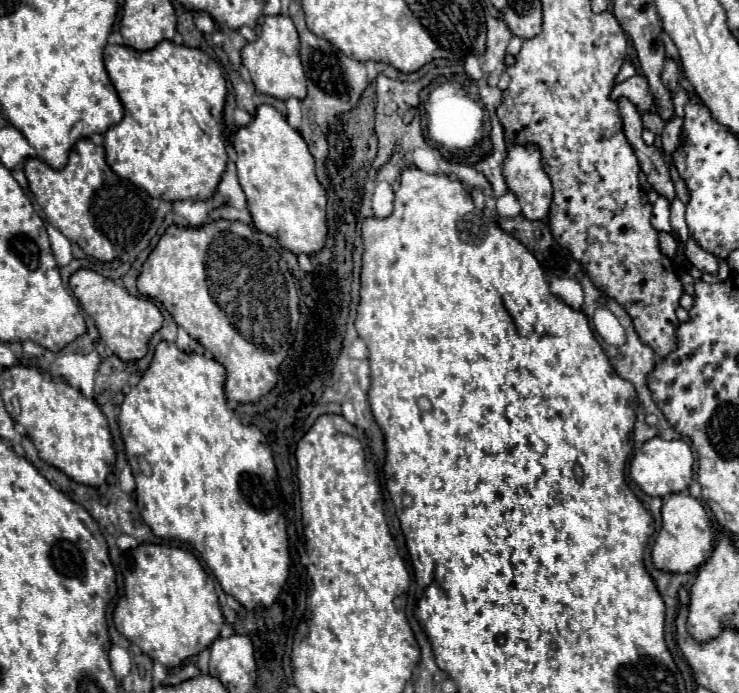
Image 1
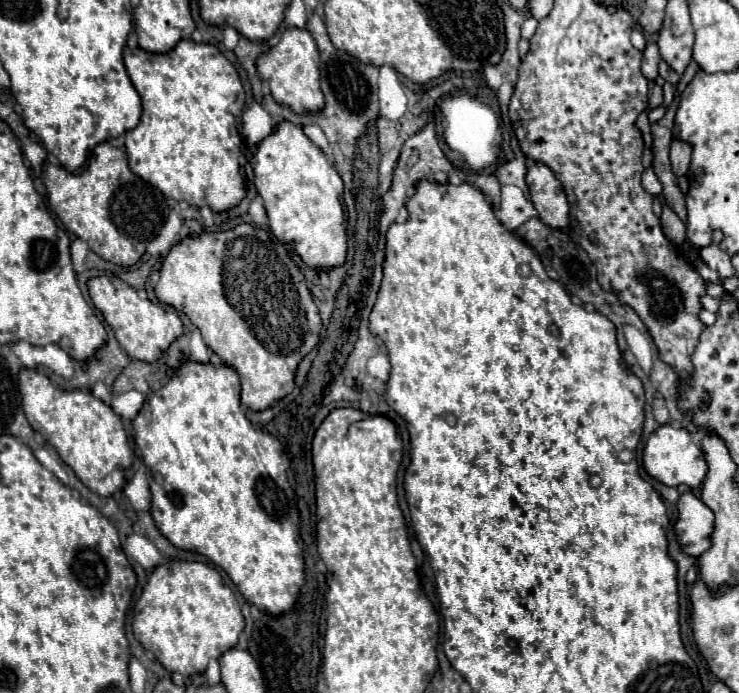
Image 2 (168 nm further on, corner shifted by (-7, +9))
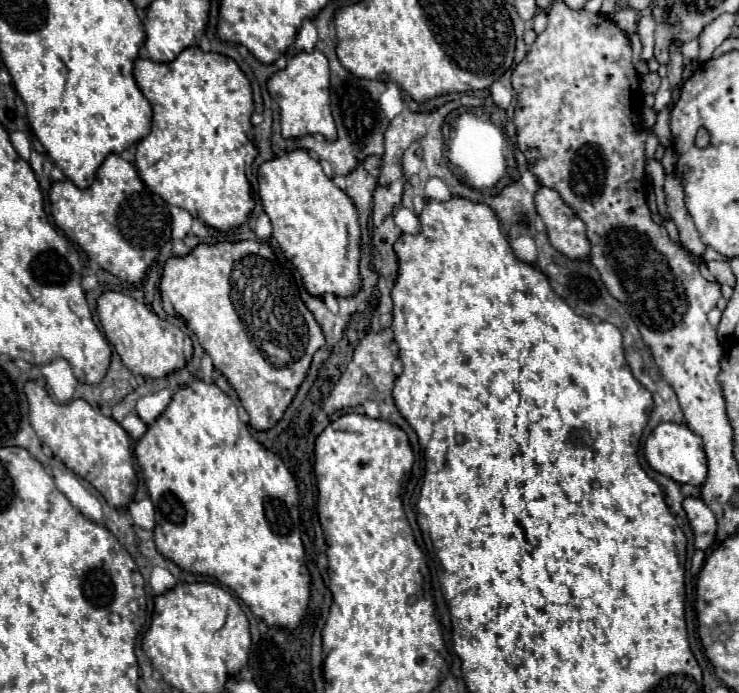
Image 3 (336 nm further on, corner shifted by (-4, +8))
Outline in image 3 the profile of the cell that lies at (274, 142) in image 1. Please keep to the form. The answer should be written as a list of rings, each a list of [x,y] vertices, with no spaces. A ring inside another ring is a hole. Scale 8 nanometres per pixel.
[[[294,148],[260,164],[258,194],[272,222],[272,238],[296,266],[306,290],[314,296],[332,292],[352,296],[360,288],[360,228],[352,200],[322,170],[308,150]]]

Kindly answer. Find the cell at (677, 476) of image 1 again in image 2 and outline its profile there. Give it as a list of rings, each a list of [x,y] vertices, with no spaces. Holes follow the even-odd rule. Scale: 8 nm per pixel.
[[[661,425],[659,429],[653,431],[653,435],[649,437],[645,449],[643,449],[643,467],[645,471],[659,479],[661,483],[669,485],[669,487],[677,487],[677,485],[689,485],[689,487],[699,487],[705,479],[707,473],[707,461],[703,451],[693,443],[691,433],[687,429],[677,429],[673,425]]]

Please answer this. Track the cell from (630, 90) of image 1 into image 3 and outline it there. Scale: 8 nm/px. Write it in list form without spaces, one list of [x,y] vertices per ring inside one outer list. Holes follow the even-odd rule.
[[[642,16],[638,20],[638,36],[642,40],[642,62],[648,62],[652,58],[654,52],[654,30],[656,30],[656,22],[650,16]]]

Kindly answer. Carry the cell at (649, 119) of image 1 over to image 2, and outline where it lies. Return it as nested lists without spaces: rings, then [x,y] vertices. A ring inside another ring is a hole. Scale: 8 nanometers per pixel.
[[[649,81],[649,109],[663,103],[663,91],[655,81]]]

